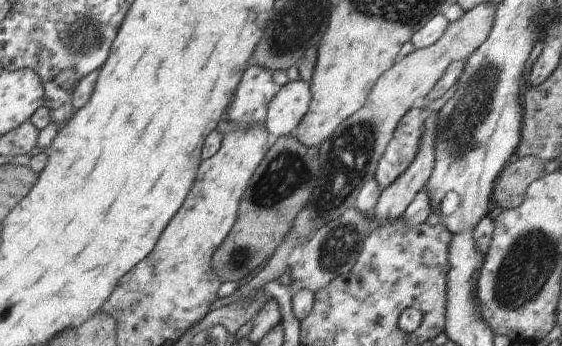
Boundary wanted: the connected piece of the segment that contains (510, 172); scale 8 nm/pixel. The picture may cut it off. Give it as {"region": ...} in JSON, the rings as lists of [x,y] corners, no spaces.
{"region":[[[525,156],[505,165],[493,187],[493,205],[513,209],[523,202],[527,187],[545,174],[544,161],[536,156]]]}

